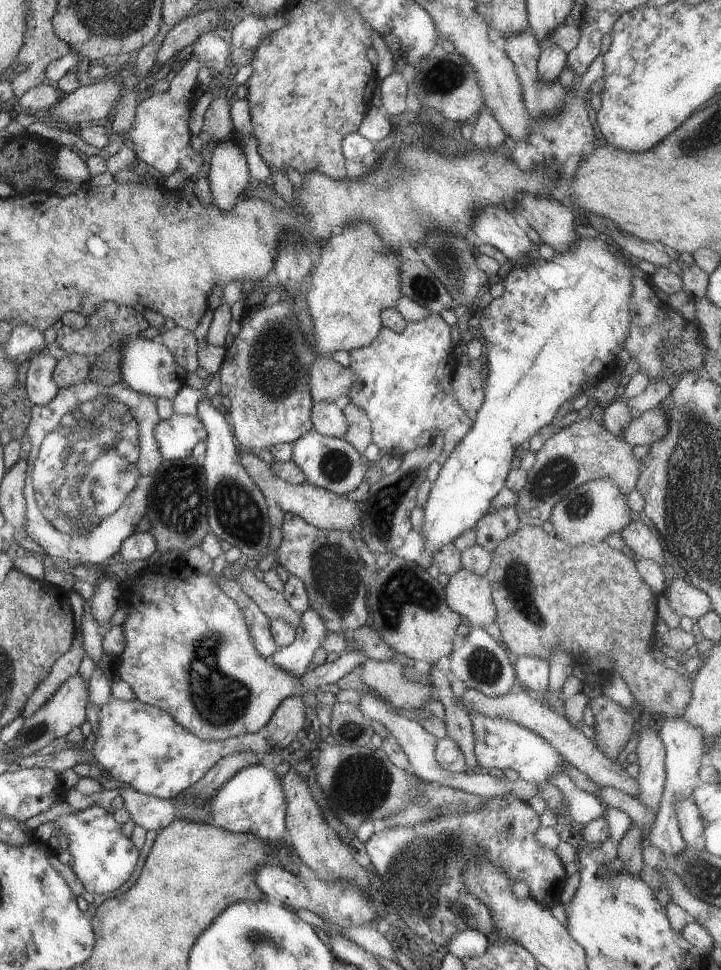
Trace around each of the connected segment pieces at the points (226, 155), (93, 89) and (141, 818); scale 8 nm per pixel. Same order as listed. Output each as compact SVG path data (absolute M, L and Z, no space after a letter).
M236 140L219 141L213 147L215 149L212 152L210 171L207 175L209 187L213 194L213 204L224 212L231 211L242 194L245 194L244 190L246 190L248 182L252 182L247 158Z
M112 79L93 81L86 86L80 85L60 98L54 108L39 110L35 116L40 122L67 128L84 121L100 120L110 114L121 90L124 90L122 84Z
M119 788L124 799L125 809L131 814L136 825L148 830L160 832L176 820L176 806L172 799L161 799L136 789Z

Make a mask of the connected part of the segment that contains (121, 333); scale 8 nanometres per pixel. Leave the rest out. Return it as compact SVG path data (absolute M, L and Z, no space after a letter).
M106 301L95 308L82 328L73 329L63 324L58 330L55 341L67 355L86 355L94 358L115 342L138 337L148 327L148 321L144 318L143 313L137 312L133 306Z

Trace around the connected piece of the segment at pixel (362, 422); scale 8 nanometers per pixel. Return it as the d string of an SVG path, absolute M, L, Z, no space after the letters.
M352 401L344 408L348 428L343 436L356 450L363 455L365 448L373 442L371 420L367 412Z

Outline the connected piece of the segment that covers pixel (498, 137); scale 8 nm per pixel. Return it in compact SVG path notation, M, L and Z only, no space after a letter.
M482 109L482 112L475 116L473 120L473 135L471 141L474 146L484 148L501 147L506 140L504 129L496 120L496 117L488 110Z

